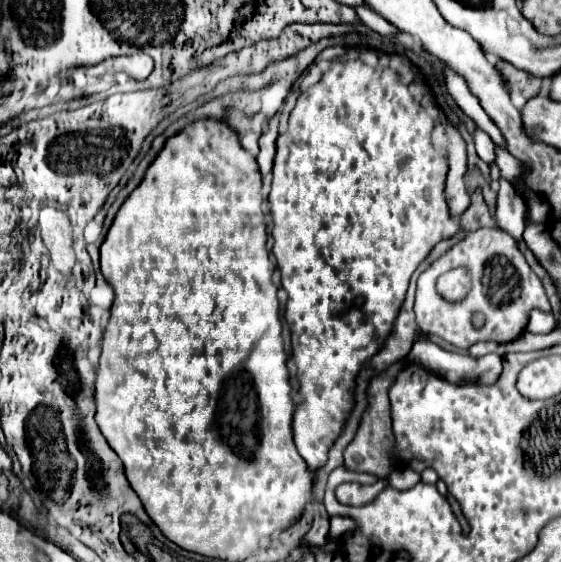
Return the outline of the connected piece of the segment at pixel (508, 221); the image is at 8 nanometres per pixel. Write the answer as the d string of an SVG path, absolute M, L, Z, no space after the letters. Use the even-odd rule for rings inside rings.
M502 178L498 190L498 208L496 208L496 222L498 226L508 232L518 242L522 240L524 232L524 202L514 192L514 188Z

